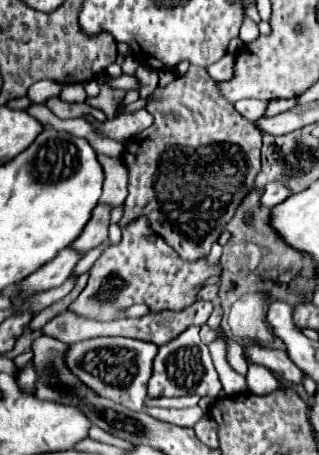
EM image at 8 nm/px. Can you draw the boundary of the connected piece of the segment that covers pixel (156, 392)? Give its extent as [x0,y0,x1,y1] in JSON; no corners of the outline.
[149,328,221,398]

